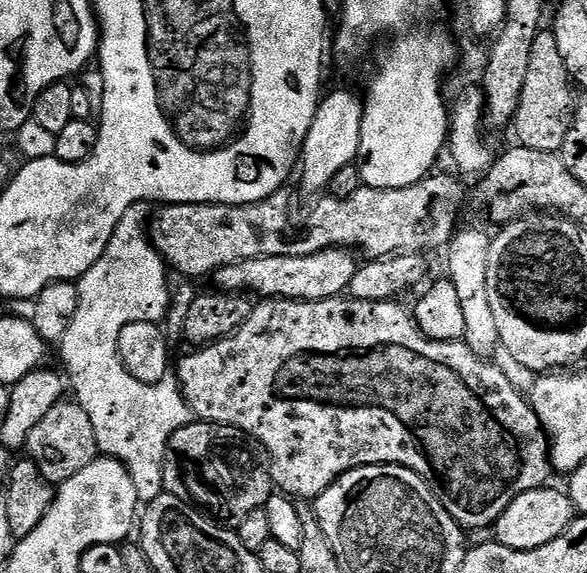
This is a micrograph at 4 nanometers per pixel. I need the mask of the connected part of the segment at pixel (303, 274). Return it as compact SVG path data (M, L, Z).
M337 248L326 249L317 255L249 259L221 267L213 274L213 281L219 284L216 286L224 293L254 295L259 299L280 297L286 301L324 301L346 292L349 279L353 279L357 268L357 261L351 257L354 256L348 250Z

